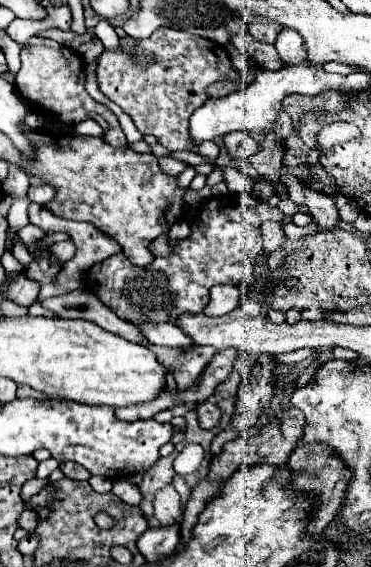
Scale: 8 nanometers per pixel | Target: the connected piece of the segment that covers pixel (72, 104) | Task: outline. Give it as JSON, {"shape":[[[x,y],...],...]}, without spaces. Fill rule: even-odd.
{"shape":[[[26,45],[20,51],[20,59],[22,59],[22,67],[16,73],[16,89],[22,97],[26,97],[26,101],[30,105],[34,105],[34,109],[56,115],[58,121],[62,121],[64,125],[76,125],[76,123],[84,121],[88,117],[88,113],[96,113],[102,119],[108,119],[110,129],[104,133],[104,139],[113,147],[127,146],[127,139],[120,129],[116,115],[86,93],[84,65],[80,61],[80,55],[74,49],[68,49],[68,47],[50,49],[50,47],[28,47]]]}

